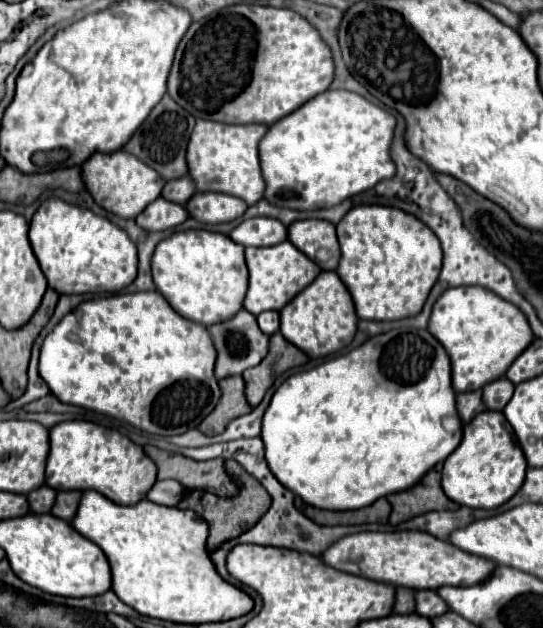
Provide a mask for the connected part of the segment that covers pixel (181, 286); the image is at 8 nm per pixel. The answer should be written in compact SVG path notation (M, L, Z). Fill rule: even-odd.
M205 229L177 231L155 247L151 261L153 283L181 317L201 325L225 321L243 307L247 291L247 265L243 249L243 245L231 241L223 233Z

